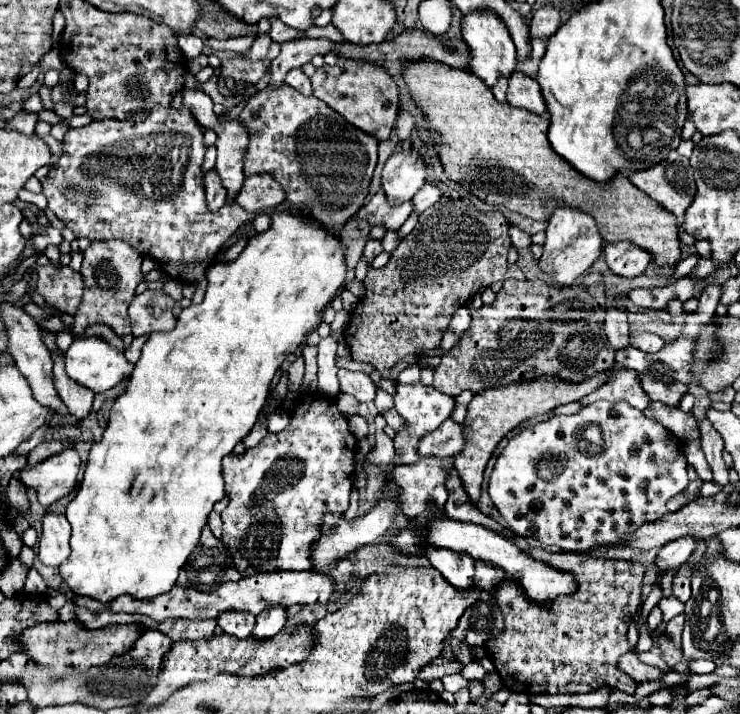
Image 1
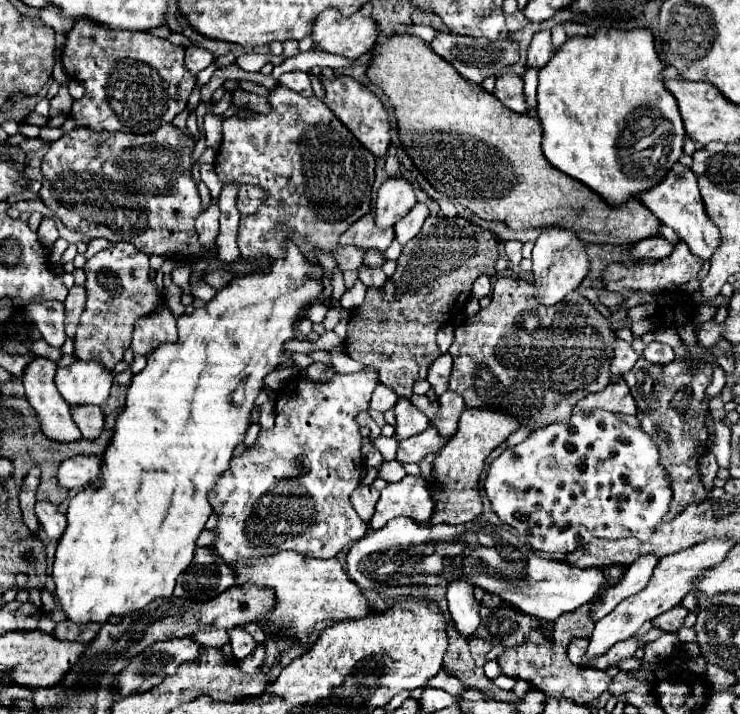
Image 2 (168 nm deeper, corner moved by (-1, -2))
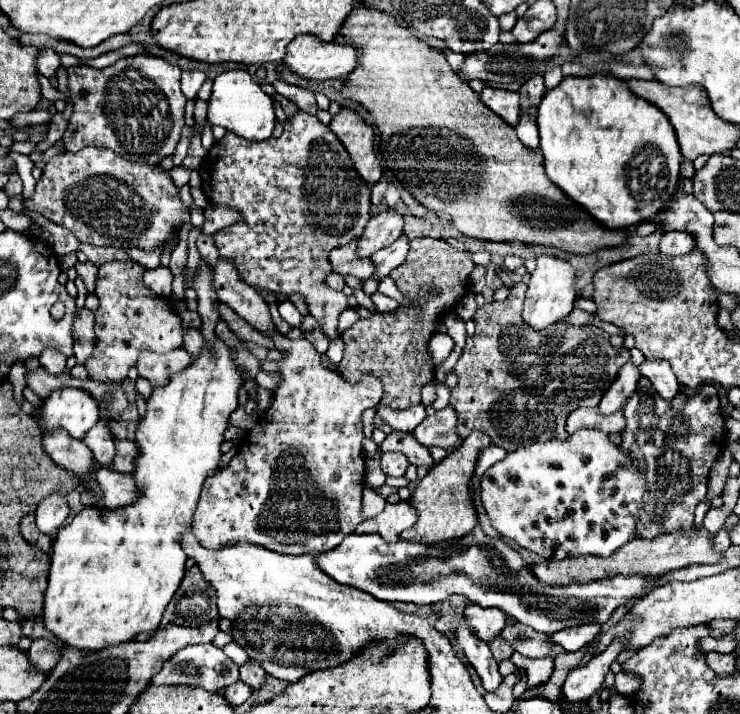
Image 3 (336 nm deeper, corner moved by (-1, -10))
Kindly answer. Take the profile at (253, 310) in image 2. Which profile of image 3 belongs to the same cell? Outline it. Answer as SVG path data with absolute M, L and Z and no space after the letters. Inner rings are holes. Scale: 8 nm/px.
M216 341L214 349L202 349L202 353L198 355L198 359L188 367L184 369L182 373L176 373L172 375L170 383L164 385L164 387L154 387L154 393L152 397L148 399L148 411L146 411L146 417L138 423L138 429L136 429L136 445L140 447L140 455L136 459L136 471L134 471L134 479L136 479L136 485L140 489L140 497L138 497L138 503L122 509L122 511L106 511L106 515L100 515L100 511L96 511L94 507L86 507L84 511L80 511L70 525L62 527L56 535L56 541L52 545L52 559L50 559L50 575L48 575L48 587L44 591L44 627L58 639L62 641L64 645L70 645L74 649L80 649L80 651L100 651L102 647L110 647L110 645L118 645L118 643L126 643L126 641L134 641L138 633L150 633L158 627L160 619L162 619L162 613L166 609L166 605L170 603L170 599L174 597L182 577L184 577L184 563L186 563L186 553L182 551L180 547L180 535L182 531L190 529L190 523L192 523L192 515L194 515L194 507L198 503L198 495L200 495L200 489L202 489L202 483L206 481L208 475L212 475L218 465L220 465L220 457L222 457L222 451L220 451L220 445L222 445L222 437L228 429L228 417L230 413L238 407L238 389L242 387L242 375L240 371L236 369L234 361L232 361L232 351L222 343L222 341Z

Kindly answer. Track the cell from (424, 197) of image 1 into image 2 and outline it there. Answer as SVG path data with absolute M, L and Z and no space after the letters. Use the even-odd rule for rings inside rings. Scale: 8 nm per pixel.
M416 203L416 207L412 207L410 211L408 211L408 215L406 217L402 217L396 225L394 225L394 229L396 229L396 239L404 245L406 241L410 241L414 235L418 235L418 231L422 229L422 223L424 223L424 219L428 217L430 213L428 213L428 207L424 205L424 203Z

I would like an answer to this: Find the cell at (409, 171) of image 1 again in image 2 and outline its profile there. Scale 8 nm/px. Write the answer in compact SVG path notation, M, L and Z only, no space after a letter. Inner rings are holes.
M402 175L390 177L378 189L376 225L382 229L394 225L414 207L414 203L416 203L416 193L412 183Z

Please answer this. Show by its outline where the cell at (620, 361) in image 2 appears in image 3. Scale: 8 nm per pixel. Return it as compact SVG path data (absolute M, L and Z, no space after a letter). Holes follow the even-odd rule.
M626 363L620 369L616 381L610 385L610 389L604 393L602 401L598 403L598 411L602 415L612 415L614 411L620 411L626 405L626 401L630 399L630 395L634 395L638 379L640 379L638 369L632 363Z

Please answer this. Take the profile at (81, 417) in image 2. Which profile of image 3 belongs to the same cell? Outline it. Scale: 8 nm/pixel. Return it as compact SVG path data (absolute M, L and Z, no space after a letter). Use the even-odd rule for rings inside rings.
M98 421L84 437L84 445L90 447L90 451L94 453L94 459L102 465L102 467L112 467L114 455L116 455L116 445L112 441L110 429L106 421Z

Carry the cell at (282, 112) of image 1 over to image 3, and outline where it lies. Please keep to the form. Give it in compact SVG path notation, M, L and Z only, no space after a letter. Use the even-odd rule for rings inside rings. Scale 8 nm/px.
M298 111L284 123L284 133L278 139L248 141L230 131L216 141L200 167L202 191L210 205L224 205L238 211L240 221L228 231L216 231L214 243L220 257L230 261L240 279L250 287L272 291L276 295L300 293L306 297L310 315L320 323L322 333L334 341L340 337L338 317L350 309L348 297L326 287L324 277L332 271L328 253L362 235L370 219L370 187L358 177L344 145L332 135L330 127L322 125L314 115Z

